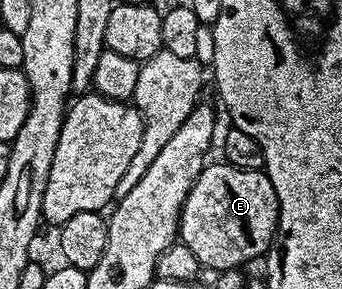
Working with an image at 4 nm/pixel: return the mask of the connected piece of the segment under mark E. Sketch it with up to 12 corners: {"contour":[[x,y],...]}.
{"contour":[[210,161],[179,241],[206,271],[244,267],[277,236],[264,170]]}

